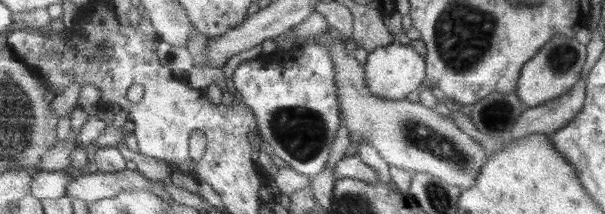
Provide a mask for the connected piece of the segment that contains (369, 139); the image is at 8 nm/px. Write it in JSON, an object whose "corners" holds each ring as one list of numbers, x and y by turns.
{"corners":[[329,30,325,34,308,36,310,44,316,44,320,48,326,48,330,51,332,62,336,68,336,84,339,93,340,104,344,120,347,122,350,130,350,140,355,146,364,146,369,144,377,148,386,162,391,166,396,166,412,174,414,172,427,172,438,178,445,179,452,186,459,190,474,186,475,178,480,172,480,166,486,162,486,152,470,136,461,132,454,124,451,116,444,116,435,112,433,108,428,108,419,102,410,102,408,99,392,100,376,96,375,92,368,88,366,77,366,66,362,65,352,54,353,47,349,42,333,31]]}

